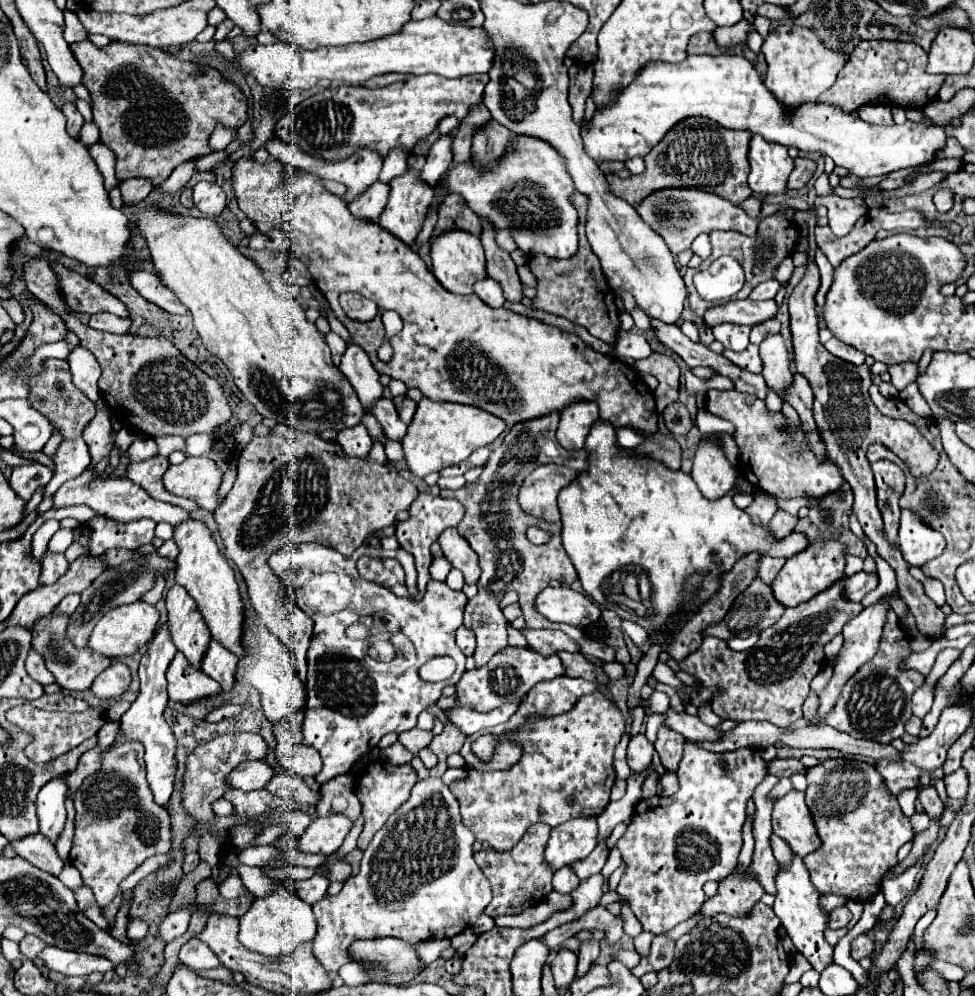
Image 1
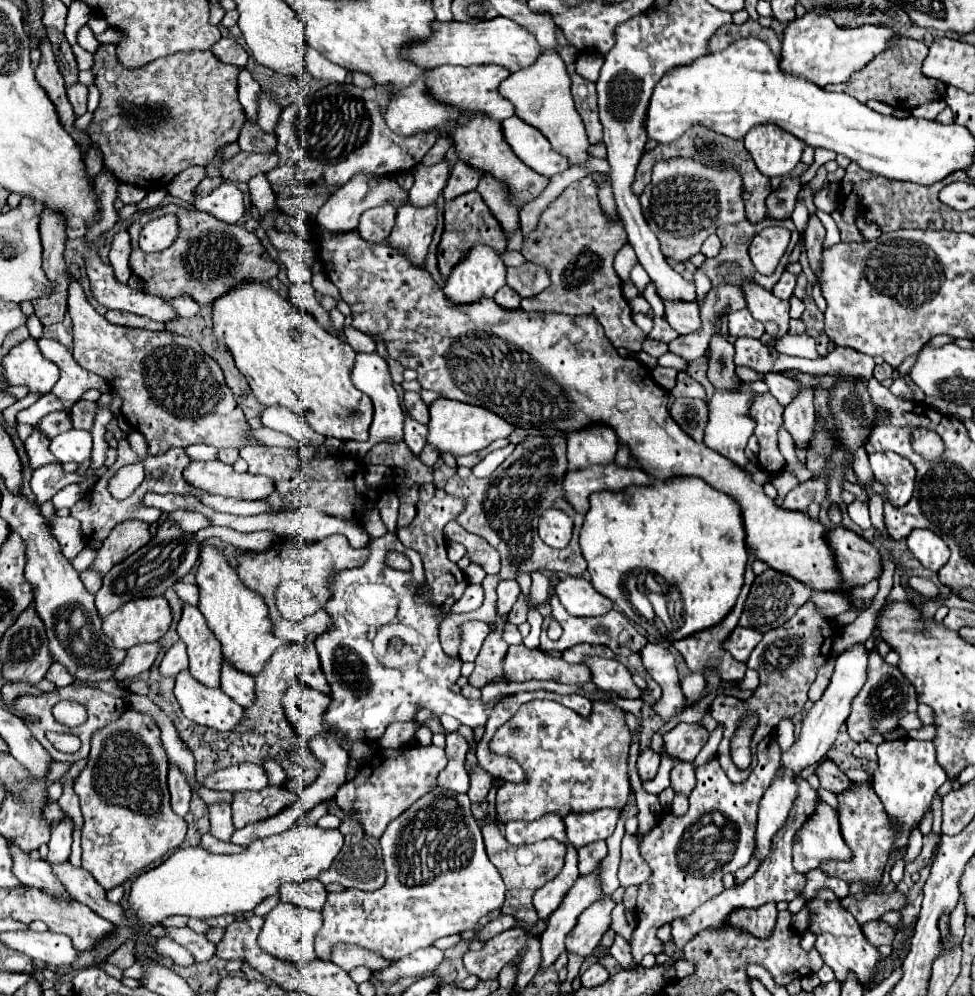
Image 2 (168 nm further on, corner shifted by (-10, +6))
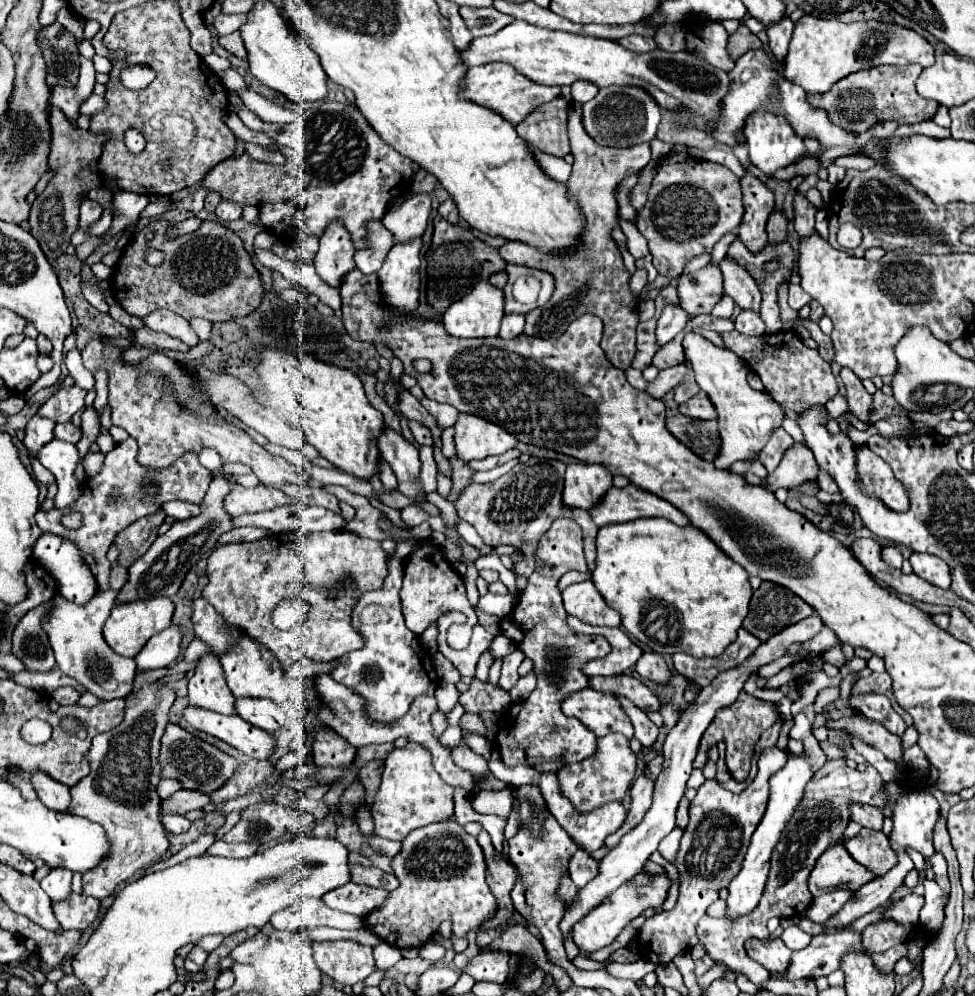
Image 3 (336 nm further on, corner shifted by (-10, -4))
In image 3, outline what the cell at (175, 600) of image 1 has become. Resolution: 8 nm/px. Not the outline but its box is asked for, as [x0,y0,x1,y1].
[188,654,234,714]

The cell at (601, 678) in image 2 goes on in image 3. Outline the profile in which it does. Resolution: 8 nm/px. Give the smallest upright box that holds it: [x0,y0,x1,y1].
[618,698,658,746]

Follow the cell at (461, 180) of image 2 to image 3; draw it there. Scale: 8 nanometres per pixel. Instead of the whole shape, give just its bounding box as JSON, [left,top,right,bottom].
[438,198,460,222]

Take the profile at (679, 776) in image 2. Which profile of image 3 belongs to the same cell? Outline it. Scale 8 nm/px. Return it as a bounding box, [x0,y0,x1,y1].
[676,796,690,828]

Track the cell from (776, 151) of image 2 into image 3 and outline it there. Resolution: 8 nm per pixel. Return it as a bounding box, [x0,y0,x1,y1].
[744,112,806,176]

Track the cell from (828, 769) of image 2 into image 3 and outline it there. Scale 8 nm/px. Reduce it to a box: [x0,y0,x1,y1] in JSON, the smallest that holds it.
[850,802,884,828]

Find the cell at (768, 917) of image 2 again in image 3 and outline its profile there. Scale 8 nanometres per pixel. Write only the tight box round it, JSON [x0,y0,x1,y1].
[746,938,792,972]

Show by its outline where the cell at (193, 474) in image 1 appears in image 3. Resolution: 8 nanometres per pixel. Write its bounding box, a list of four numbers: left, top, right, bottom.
[224,482,292,516]

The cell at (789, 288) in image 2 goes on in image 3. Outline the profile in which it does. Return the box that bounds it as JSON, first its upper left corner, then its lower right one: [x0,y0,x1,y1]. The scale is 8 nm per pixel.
[788,284,812,310]

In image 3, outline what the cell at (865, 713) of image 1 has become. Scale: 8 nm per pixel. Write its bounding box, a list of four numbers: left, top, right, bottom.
[852,674,912,726]

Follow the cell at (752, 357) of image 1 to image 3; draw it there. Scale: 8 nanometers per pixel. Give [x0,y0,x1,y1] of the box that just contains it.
[840,368,872,422]

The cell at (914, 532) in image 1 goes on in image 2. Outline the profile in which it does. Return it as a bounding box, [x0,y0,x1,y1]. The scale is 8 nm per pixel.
[906,530,950,572]

